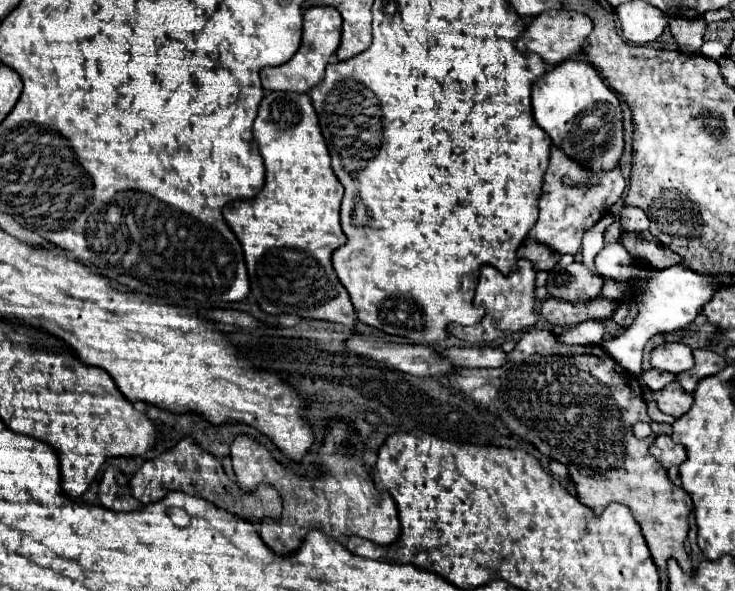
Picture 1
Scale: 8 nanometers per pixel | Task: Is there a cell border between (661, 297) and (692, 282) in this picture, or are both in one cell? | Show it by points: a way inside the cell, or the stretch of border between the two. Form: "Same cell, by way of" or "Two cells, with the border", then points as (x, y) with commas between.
Same cell, by way of (678, 299)

